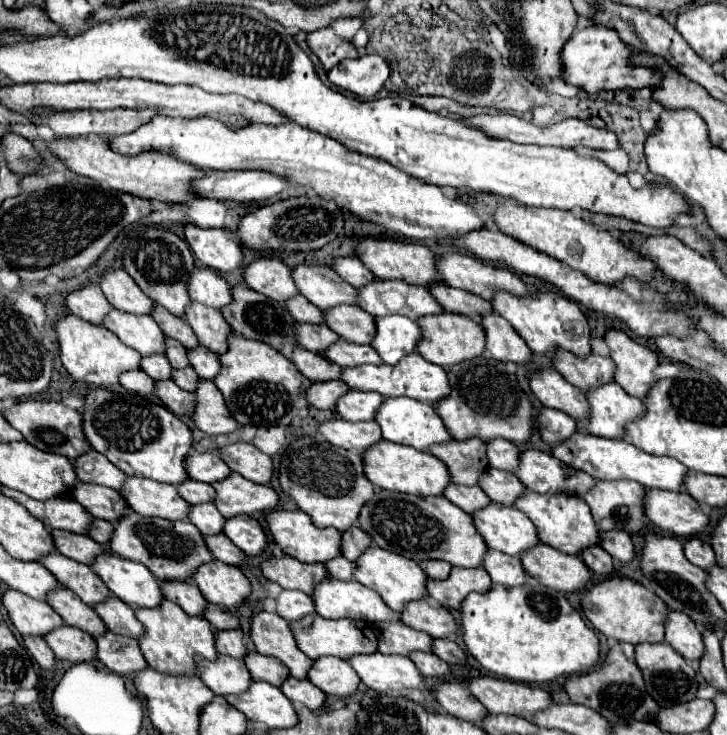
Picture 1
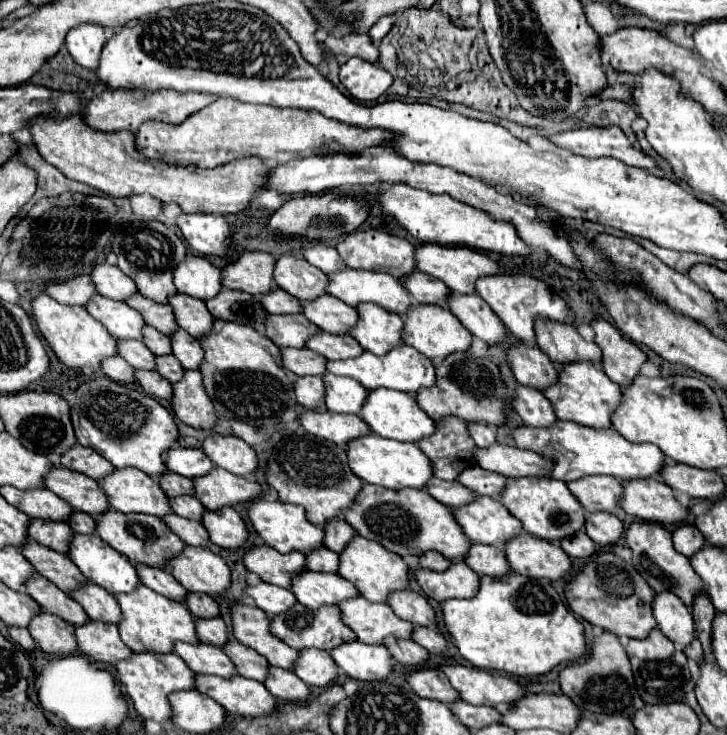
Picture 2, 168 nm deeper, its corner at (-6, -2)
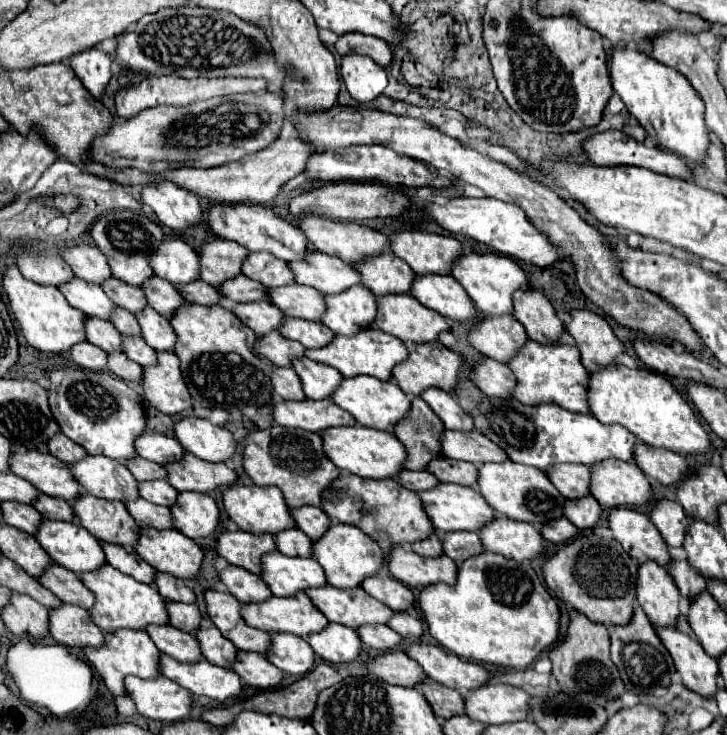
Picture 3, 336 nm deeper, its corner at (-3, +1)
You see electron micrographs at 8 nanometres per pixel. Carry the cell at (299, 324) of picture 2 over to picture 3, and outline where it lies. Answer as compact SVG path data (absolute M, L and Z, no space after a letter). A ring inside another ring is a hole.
M268 301L240 303L240 305L236 305L234 313L244 325L248 325L260 337L270 331L276 331L282 325L282 319L286 317L276 305L272 305Z

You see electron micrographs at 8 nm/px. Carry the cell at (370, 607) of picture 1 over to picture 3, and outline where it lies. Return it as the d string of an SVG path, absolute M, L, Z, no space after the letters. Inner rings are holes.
M268 553L262 559L262 579L276 597L296 595L312 587L324 587L324 569L316 559L286 557L284 553Z

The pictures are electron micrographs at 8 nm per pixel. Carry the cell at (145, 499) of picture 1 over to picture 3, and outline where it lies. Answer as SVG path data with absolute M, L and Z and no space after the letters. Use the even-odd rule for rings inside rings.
M88 455L86 459L70 465L72 475L78 479L86 493L100 499L132 501L140 499L138 481L128 467L116 459L104 455Z

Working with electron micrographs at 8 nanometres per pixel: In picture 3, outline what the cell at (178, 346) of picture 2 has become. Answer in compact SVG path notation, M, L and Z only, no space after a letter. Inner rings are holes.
M146 307L136 319L142 327L142 337L150 347L156 351L172 351L172 347L176 347L176 331L172 331L170 319L152 311L152 307Z

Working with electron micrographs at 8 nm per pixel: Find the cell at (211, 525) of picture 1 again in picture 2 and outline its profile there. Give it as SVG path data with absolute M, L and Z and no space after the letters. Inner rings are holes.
M177 496L177 498L169 498L169 506L177 516L189 518L189 520L197 520L199 514L203 514L203 506L201 502L197 502L195 496Z

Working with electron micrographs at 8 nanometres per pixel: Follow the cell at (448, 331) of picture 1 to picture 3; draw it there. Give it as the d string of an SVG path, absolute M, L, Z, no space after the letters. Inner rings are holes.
M384 295L378 299L376 327L402 339L404 343L432 343L438 335L450 331L446 317L438 315L412 295Z

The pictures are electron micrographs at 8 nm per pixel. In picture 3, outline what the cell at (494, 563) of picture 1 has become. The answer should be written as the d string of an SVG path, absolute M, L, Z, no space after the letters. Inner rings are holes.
M468 531L446 533L442 539L442 547L444 547L444 555L454 559L456 563L462 563L464 559L470 559L472 555L480 555L480 551L484 551L484 545L480 543L480 535Z

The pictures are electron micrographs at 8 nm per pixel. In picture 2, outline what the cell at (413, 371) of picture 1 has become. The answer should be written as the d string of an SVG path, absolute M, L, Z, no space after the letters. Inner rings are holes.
M399 344L393 350L389 350L385 356L375 356L371 352L363 352L361 356L347 358L347 360L327 360L327 372L339 374L339 376L349 376L355 378L363 388L375 390L375 388L393 388L401 392L417 392L423 386L433 386L435 384L435 366L429 358L419 354L415 348L407 344Z

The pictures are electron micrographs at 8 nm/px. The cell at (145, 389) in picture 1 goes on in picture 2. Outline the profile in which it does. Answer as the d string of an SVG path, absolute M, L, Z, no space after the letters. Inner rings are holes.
M119 356L101 360L101 370L115 382L135 384L135 368L127 366L127 362L123 362L123 358L119 358Z

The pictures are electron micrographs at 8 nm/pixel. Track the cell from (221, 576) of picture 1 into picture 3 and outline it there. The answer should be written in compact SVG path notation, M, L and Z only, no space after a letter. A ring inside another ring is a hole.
M144 527L142 533L140 533L140 541L134 549L146 563L156 567L158 571L176 575L178 579L194 579L202 569L204 551L196 545L194 539L188 539L186 535L180 535L180 531L176 531L176 529L160 531L160 529L154 529L154 527Z

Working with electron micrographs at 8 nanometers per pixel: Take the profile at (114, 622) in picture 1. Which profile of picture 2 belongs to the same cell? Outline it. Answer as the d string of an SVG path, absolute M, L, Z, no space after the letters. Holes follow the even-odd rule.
M85 582L77 590L73 590L69 596L83 606L83 610L87 612L87 616L91 620L101 620L101 622L117 624L119 614L121 614L119 604L115 602L113 594L105 592L101 586Z

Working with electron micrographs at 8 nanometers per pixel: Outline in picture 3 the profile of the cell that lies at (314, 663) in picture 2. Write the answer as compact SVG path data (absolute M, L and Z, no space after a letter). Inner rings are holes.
M272 633L272 647L266 653L268 661L290 675L306 675L316 665L316 653L306 639L296 635Z

